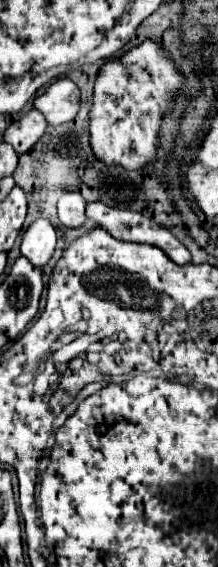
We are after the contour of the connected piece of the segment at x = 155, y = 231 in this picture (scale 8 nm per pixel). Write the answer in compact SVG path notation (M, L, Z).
M101 202L87 204L87 218L105 228L113 238L125 242L143 242L161 248L175 264L189 264L189 250L163 226L155 224L151 218L145 218L133 210L109 208Z

